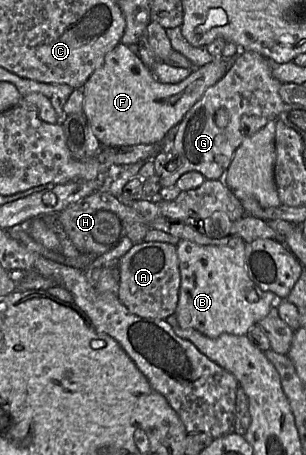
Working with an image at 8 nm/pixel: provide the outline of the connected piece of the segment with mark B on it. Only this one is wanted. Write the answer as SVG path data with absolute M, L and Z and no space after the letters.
M232 237L226 244L201 245L190 240L180 239L176 245L180 287L174 315L182 329L195 329L207 337L215 338L222 334L246 335L258 324L280 300L272 292L261 290L249 277L245 263L246 243L240 237Z

